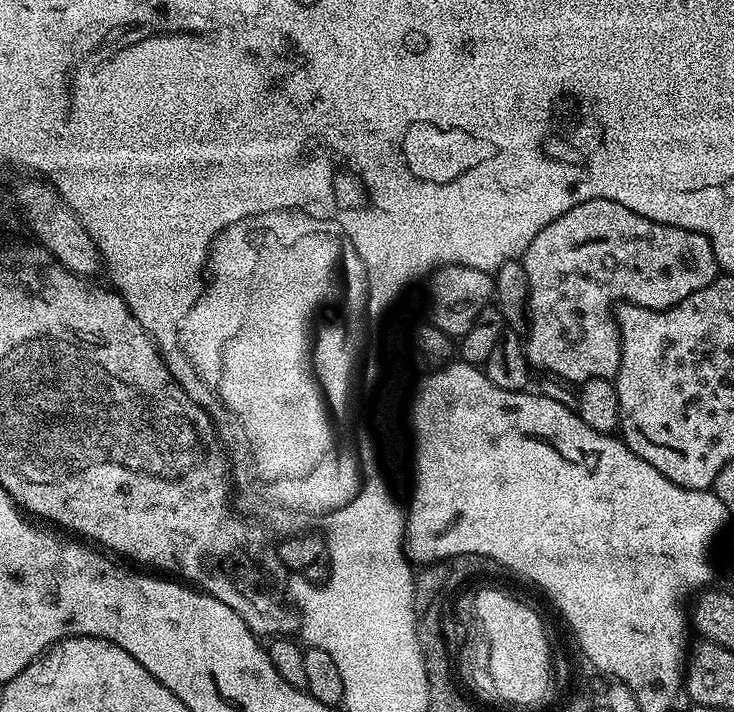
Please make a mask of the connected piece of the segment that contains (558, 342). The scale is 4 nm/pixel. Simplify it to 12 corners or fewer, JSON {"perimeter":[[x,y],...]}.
{"perimeter":[[606,198],[522,253],[535,371],[620,369],[616,305],[718,275],[703,234]]}

